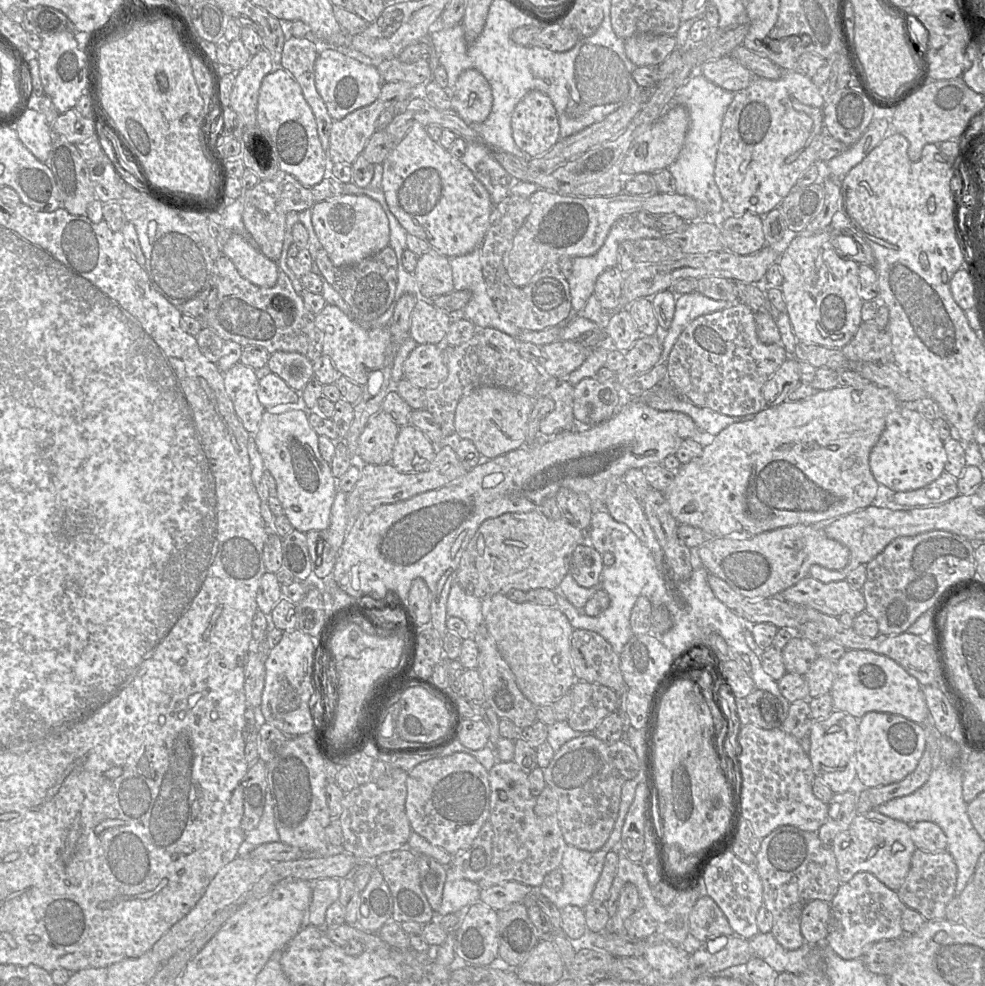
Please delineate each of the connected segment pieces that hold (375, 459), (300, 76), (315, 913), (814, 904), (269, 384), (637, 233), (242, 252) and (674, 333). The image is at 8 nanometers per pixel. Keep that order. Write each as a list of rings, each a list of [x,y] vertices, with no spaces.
[[[377,412],[370,417],[359,436],[357,454],[353,456],[361,464],[390,463],[399,428],[389,414]]]
[[[288,36],[284,42],[280,67],[289,72],[300,85],[304,98],[314,114],[322,149],[329,159],[329,137],[334,120],[329,115],[327,107],[315,86],[314,65],[319,51],[320,43],[312,37]]]
[[[321,878],[312,885],[312,901],[308,910],[310,925],[324,928],[327,908],[338,901],[342,880],[336,878]]]
[[[822,900],[808,902],[801,914],[800,928],[808,945],[825,944],[829,931],[830,905]]]
[[[272,372],[259,380],[257,396],[265,410],[299,400],[298,392]]]
[[[618,223],[611,227],[602,247],[592,256],[572,259],[572,274],[569,276],[572,310],[571,316],[581,311],[594,293],[598,276],[610,267],[618,266],[618,248],[624,241],[638,239],[662,239],[663,233],[656,228],[644,226],[624,229]]]
[[[231,234],[222,247],[222,254],[227,256],[240,275],[252,284],[264,288],[276,284],[279,273],[277,262],[254,249],[239,234]]]
[[[698,291],[677,295],[675,312],[669,329],[663,333],[659,363],[667,363],[668,356],[682,331],[696,318],[733,306],[731,302],[711,299]]]

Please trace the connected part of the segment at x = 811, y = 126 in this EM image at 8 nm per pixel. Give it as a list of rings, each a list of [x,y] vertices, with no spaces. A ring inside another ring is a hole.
[[[799,70],[784,71],[782,76],[777,80],[755,77],[747,88],[734,93],[734,99],[724,115],[715,167],[715,182],[725,201],[727,214],[742,215],[744,213],[753,213],[759,216],[766,216],[771,210],[777,208],[785,197],[787,197],[805,171],[811,165],[818,164],[818,152],[822,142],[824,105],[825,98],[821,94],[820,87]]]

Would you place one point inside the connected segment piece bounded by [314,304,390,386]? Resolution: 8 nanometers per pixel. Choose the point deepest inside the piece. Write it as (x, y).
(355, 352)

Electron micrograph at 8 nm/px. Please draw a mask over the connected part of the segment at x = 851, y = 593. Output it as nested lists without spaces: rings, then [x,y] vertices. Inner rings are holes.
[[[807,576],[780,595],[785,601],[811,607],[823,614],[838,618],[843,613],[860,614],[865,611],[865,598],[845,580],[823,583]]]

